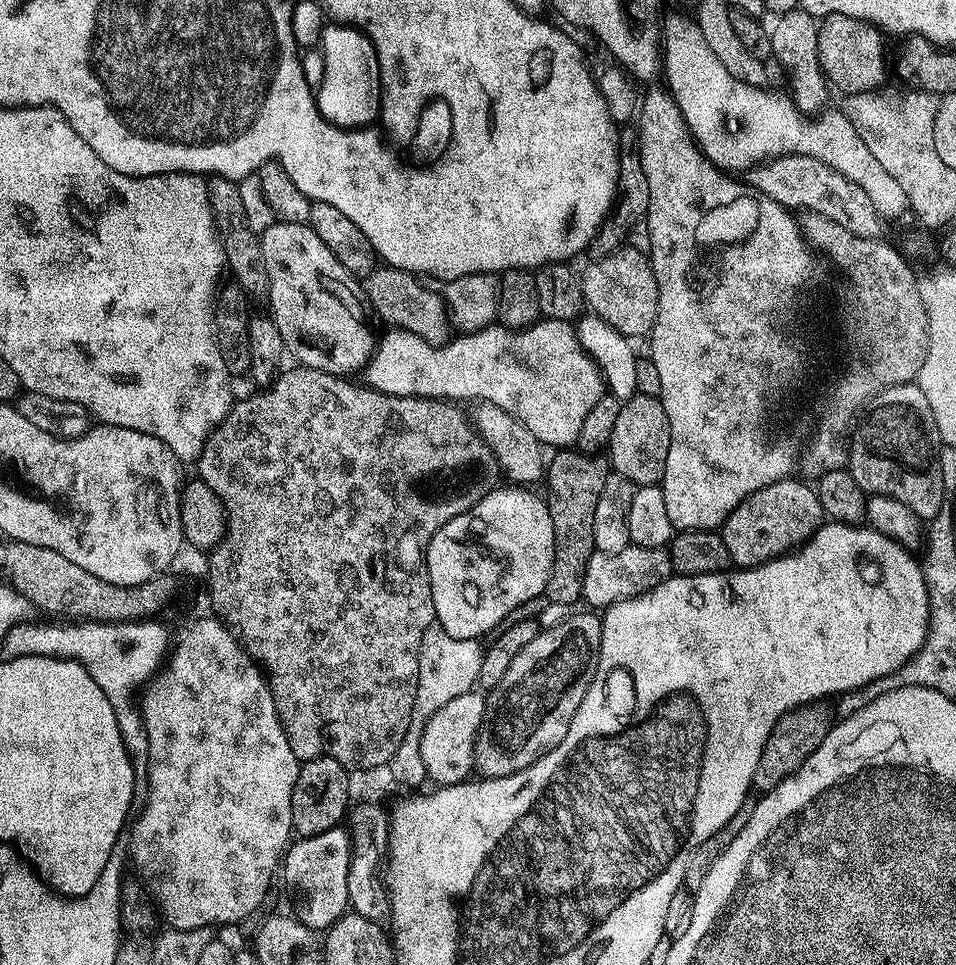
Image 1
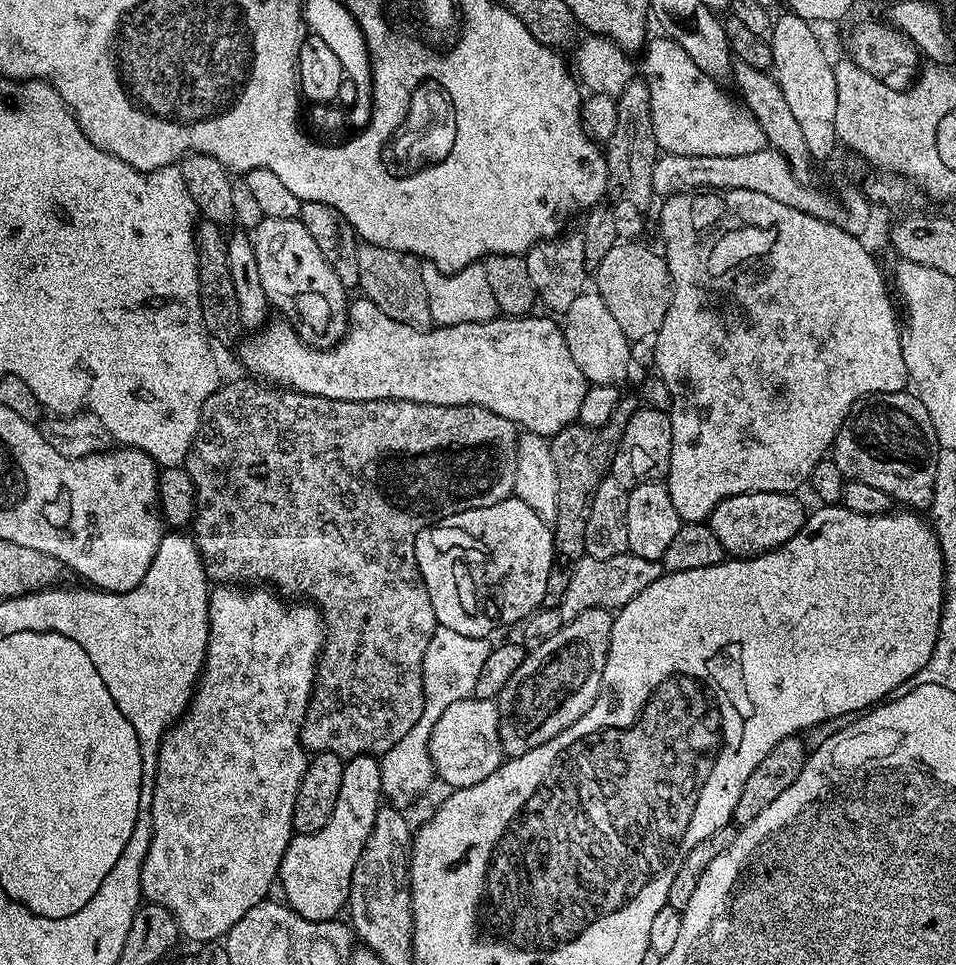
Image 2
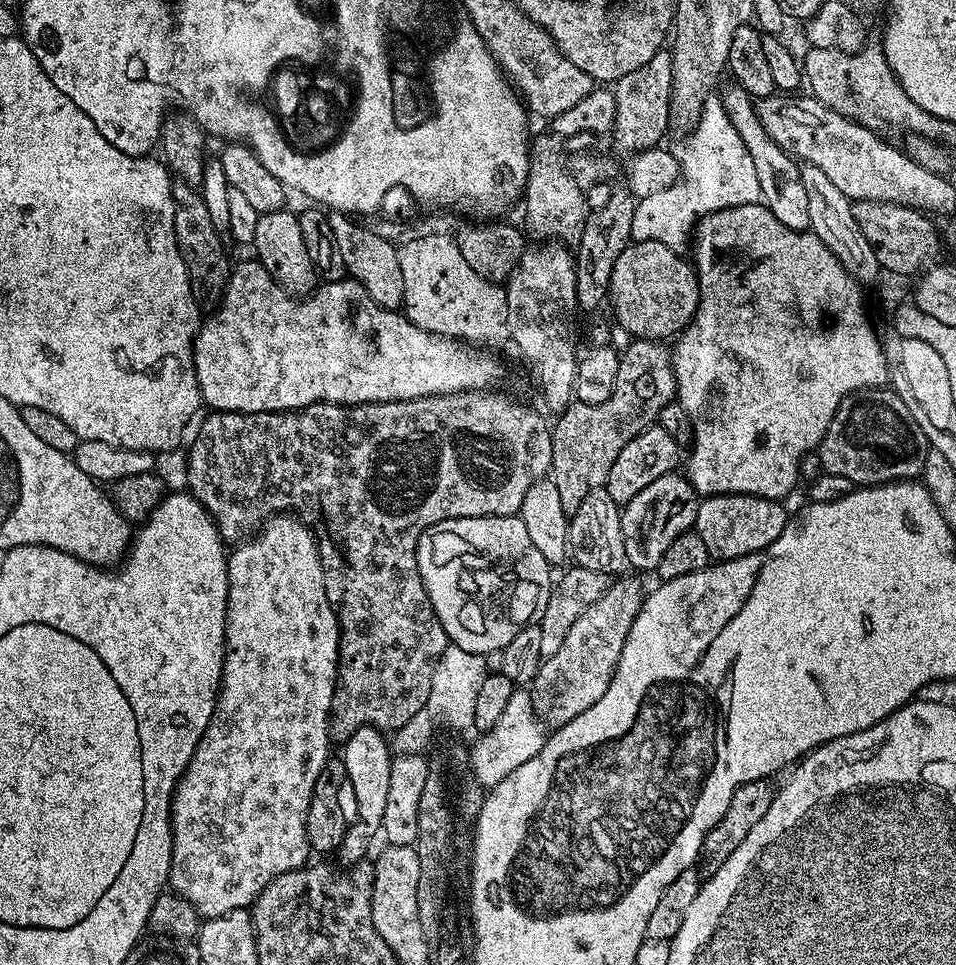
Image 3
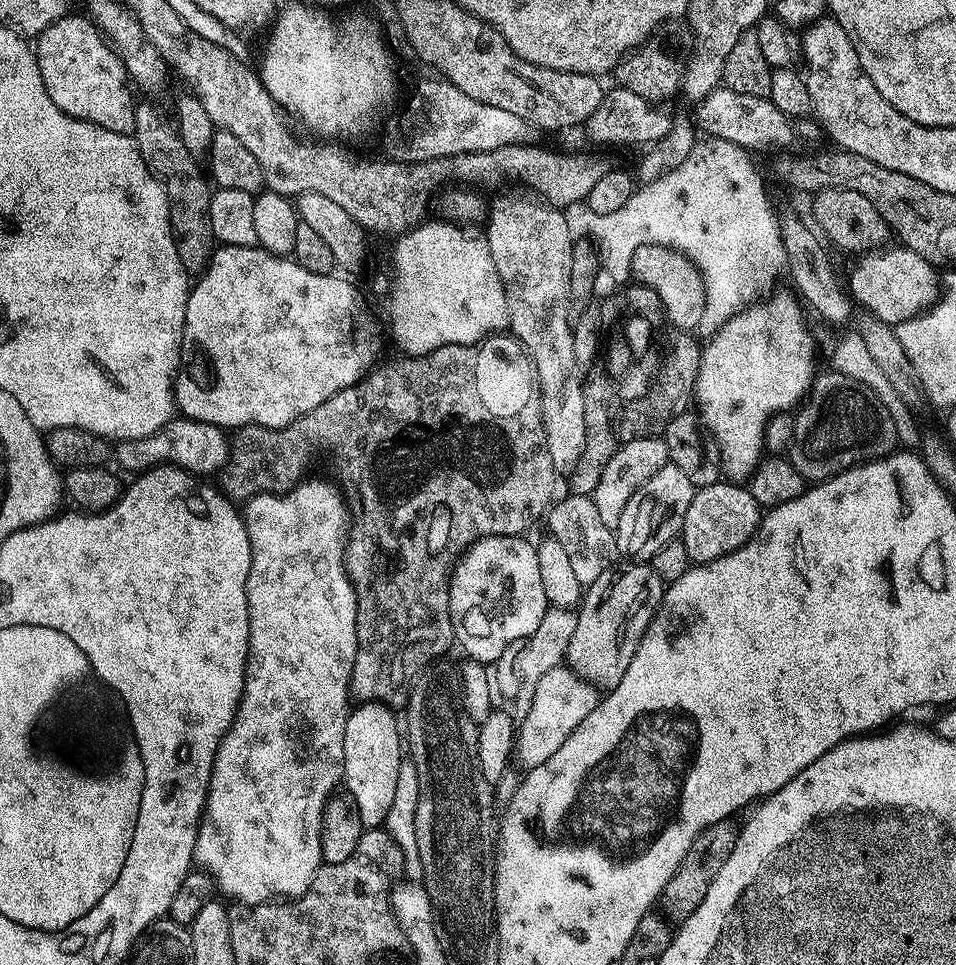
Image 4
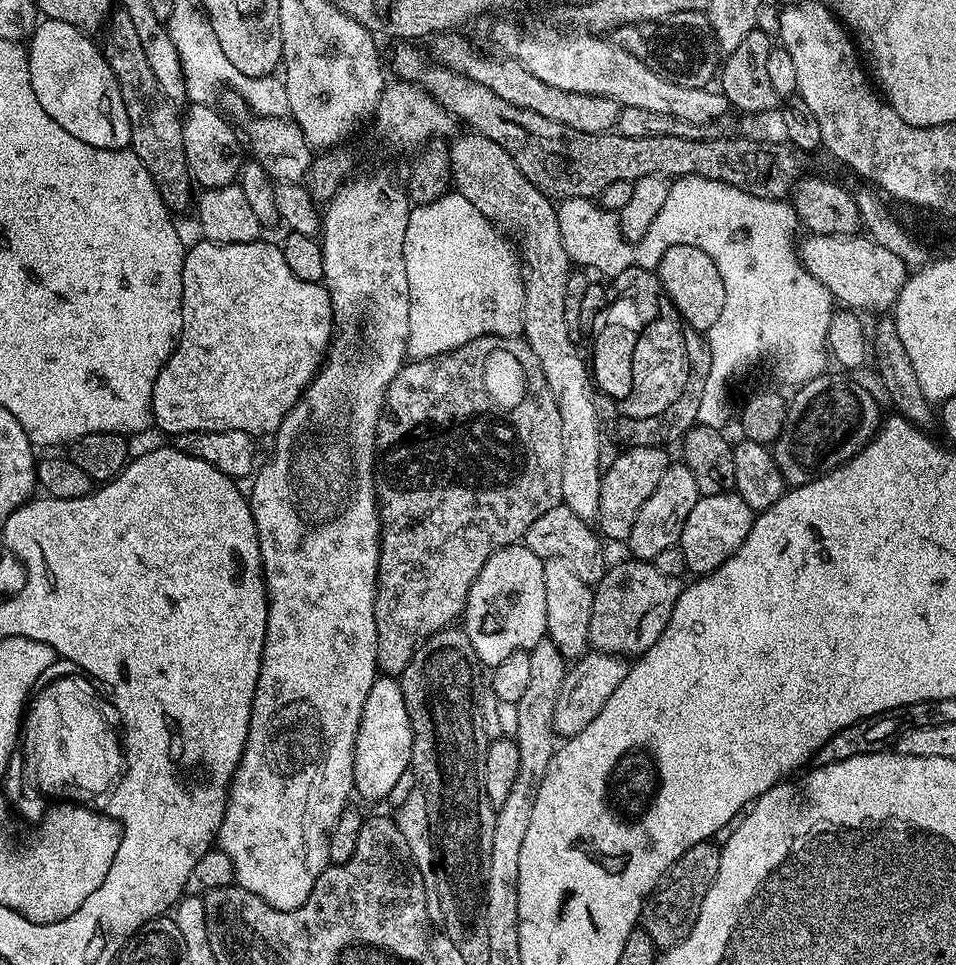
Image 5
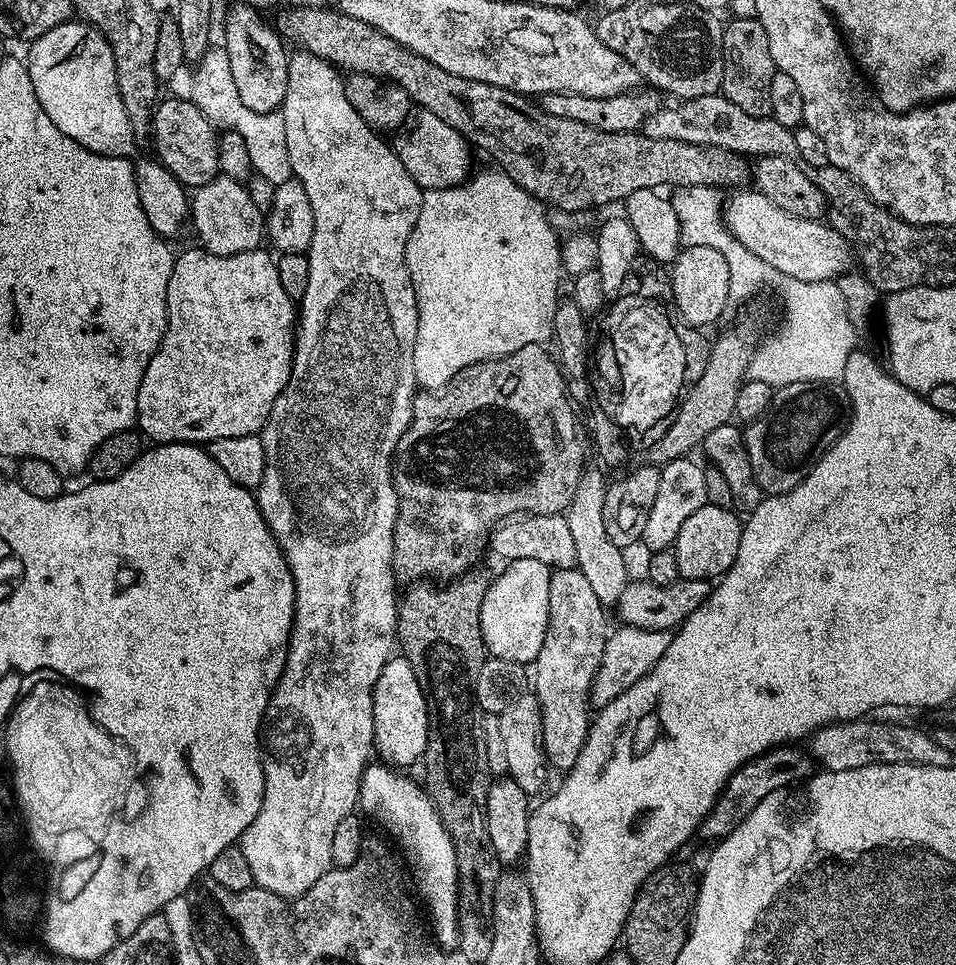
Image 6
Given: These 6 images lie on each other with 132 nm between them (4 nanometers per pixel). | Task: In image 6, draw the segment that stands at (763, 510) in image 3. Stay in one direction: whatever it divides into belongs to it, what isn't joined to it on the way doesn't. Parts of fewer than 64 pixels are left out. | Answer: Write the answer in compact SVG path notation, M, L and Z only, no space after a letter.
M706 503L694 510L694 514L686 518L682 530L678 530L678 538L674 545L681 577L686 580L712 582L728 572L732 563L736 561L741 527L741 517L732 508Z

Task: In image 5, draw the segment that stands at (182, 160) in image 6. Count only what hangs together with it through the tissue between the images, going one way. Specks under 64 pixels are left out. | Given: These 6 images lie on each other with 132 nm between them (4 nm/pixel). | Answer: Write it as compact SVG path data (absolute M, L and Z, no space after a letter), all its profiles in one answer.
M212 104L187 105L188 113L182 116L182 142L186 146L186 162L192 171L193 181L201 189L221 188L237 183L240 170L246 163L246 148L242 136L232 129L232 124Z

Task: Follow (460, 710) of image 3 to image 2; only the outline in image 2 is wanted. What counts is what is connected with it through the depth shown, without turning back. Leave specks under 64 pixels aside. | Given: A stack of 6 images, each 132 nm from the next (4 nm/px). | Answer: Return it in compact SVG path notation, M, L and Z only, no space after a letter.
M439 626L434 630L430 638L430 646L426 646L426 658L422 658L422 686L424 687L422 718L418 718L418 722L414 722L411 730L379 757L382 778L380 790L383 799L391 807L408 810L408 807L431 786L434 773L428 743L430 734L434 730L434 722L438 722L438 718L446 714L448 706L454 706L454 702L469 699L473 695L478 674L486 658L490 658L493 647L493 641L482 636L458 634L458 630Z

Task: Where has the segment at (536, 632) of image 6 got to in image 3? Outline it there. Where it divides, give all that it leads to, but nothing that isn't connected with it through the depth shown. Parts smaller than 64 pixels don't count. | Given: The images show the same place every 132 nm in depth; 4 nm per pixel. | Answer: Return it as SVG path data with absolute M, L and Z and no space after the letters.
M519 515L454 518L438 522L420 536L416 557L434 614L438 614L438 622L442 622L449 641L462 650L499 653L539 617L552 593L553 569L534 546L526 522L522 522Z

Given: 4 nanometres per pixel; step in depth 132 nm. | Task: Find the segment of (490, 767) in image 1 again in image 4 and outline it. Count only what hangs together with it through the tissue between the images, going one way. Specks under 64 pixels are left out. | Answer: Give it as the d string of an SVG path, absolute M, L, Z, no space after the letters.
M648 562L617 563L608 568L606 574L602 574L602 578L587 585L576 612L574 638L570 638L570 646L566 653L567 667L581 679L595 684L600 690L611 690L618 682L622 682L622 674L626 674L626 666L630 666L650 622L655 618L660 605L664 603L665 587L665 581L658 578L658 574Z

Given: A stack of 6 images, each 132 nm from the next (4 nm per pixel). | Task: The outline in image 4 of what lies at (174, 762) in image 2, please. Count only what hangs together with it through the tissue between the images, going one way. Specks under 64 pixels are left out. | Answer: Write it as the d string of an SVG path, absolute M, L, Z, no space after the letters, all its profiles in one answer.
M297 486L283 494L253 496L243 505L244 525L250 538L252 565L246 582L246 602L250 618L250 642L248 661L244 675L244 693L218 750L208 782L208 797L196 831L196 845L192 859L199 871L208 873L212 883L232 899L242 904L267 904L277 898L295 898L305 892L321 866L320 823L324 803L337 791L344 774L344 735L346 718L350 711L350 685L352 663L356 657L356 595L344 569L344 545L346 543L346 502L335 487L304 488Z

